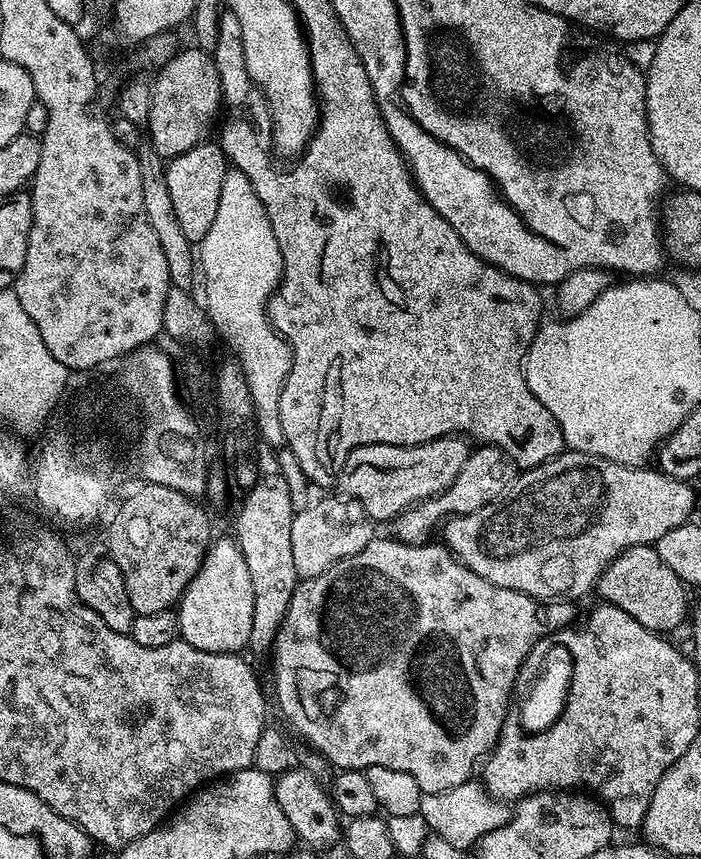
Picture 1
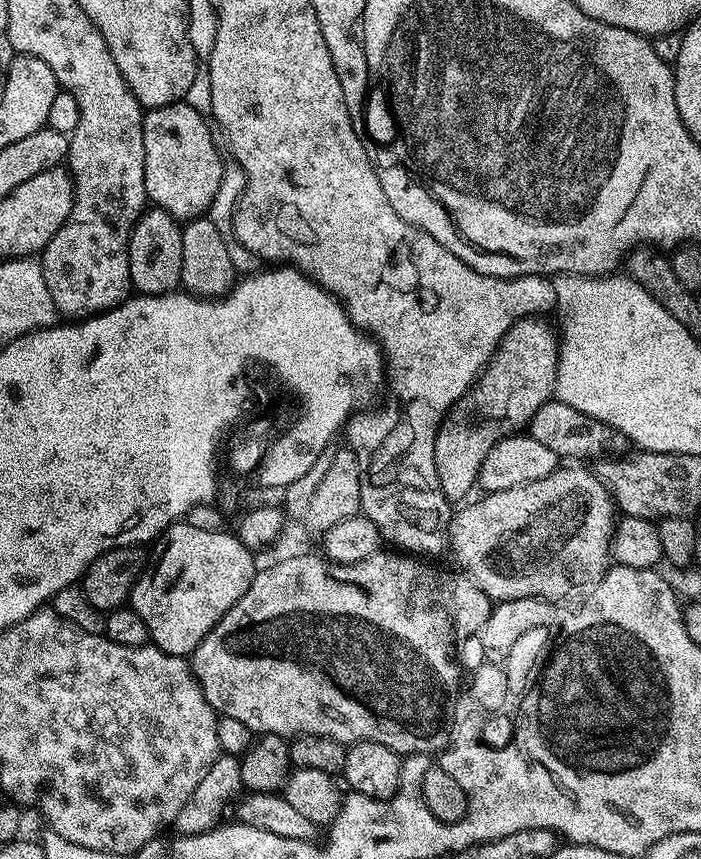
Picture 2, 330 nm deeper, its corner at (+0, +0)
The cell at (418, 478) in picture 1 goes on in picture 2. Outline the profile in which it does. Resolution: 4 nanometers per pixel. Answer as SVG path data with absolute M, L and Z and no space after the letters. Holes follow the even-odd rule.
M537 314L523 316L514 322L514 326L510 326L508 333L500 340L498 351L487 361L478 383L471 389L472 404L484 421L481 424L464 425L460 420L448 418L439 425L434 462L438 470L438 482L449 502L467 501L473 495L472 487L477 487L482 462L498 439L495 426L488 420L496 420L498 431L510 434L531 424L536 411L553 399L561 341L557 329L555 332L544 320L547 319Z

